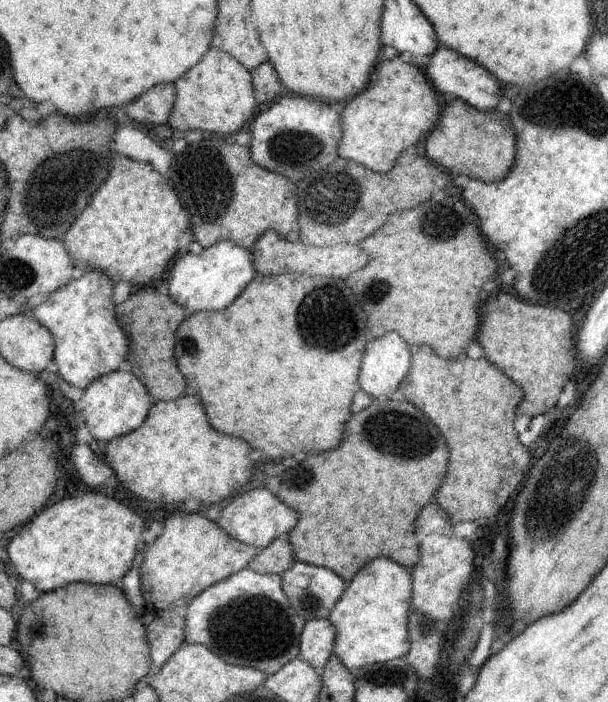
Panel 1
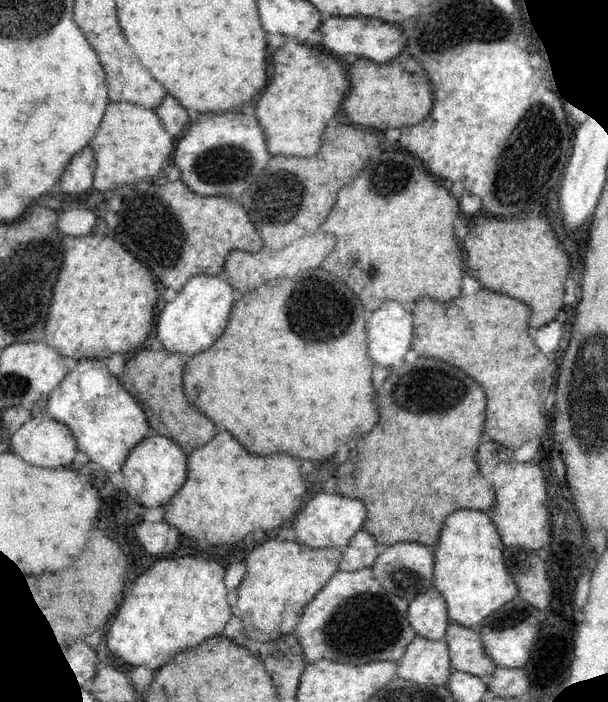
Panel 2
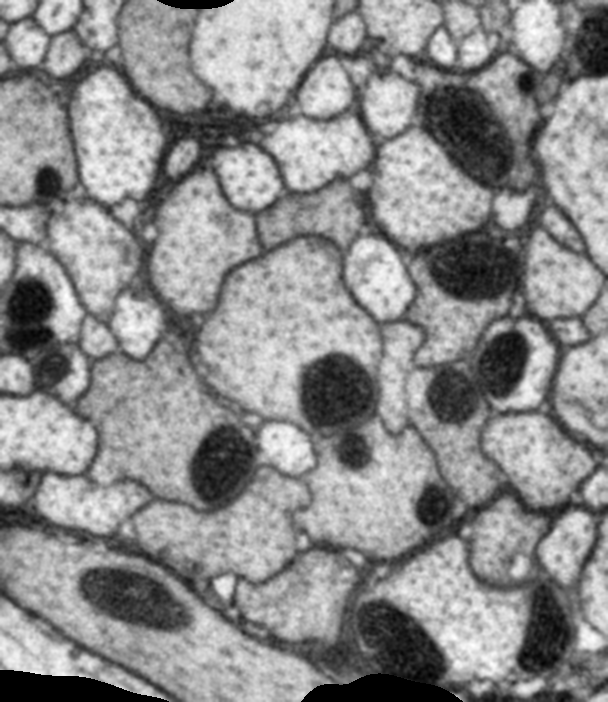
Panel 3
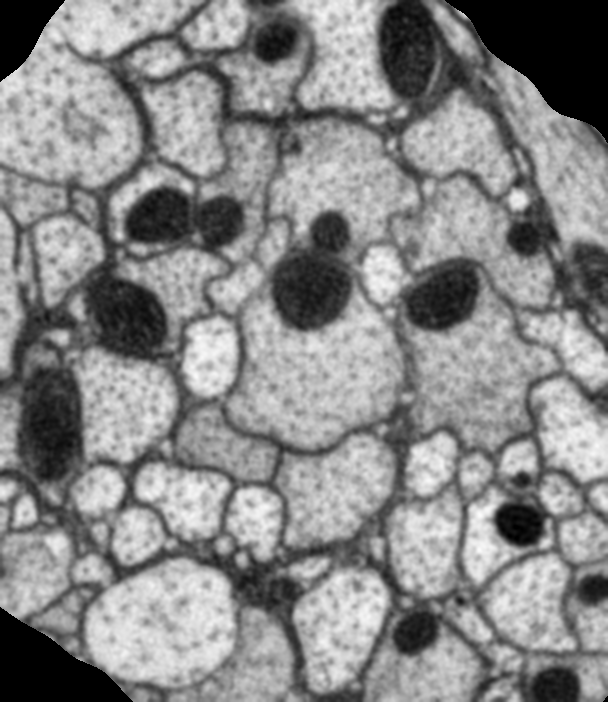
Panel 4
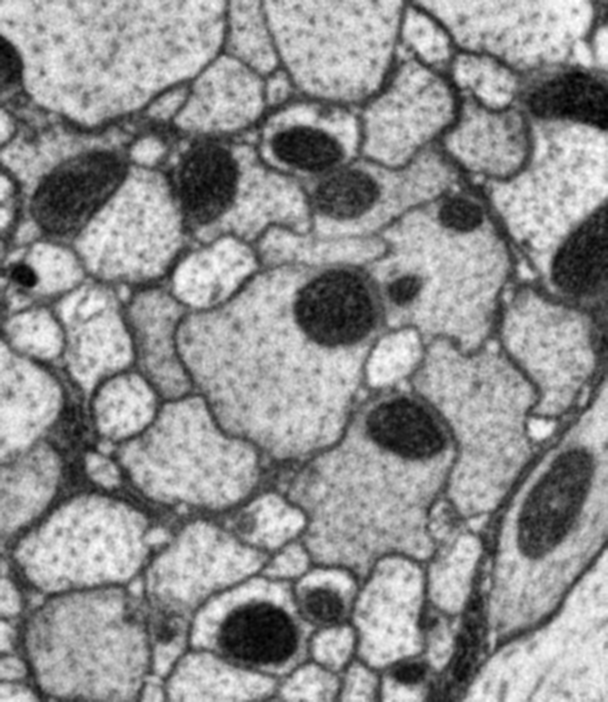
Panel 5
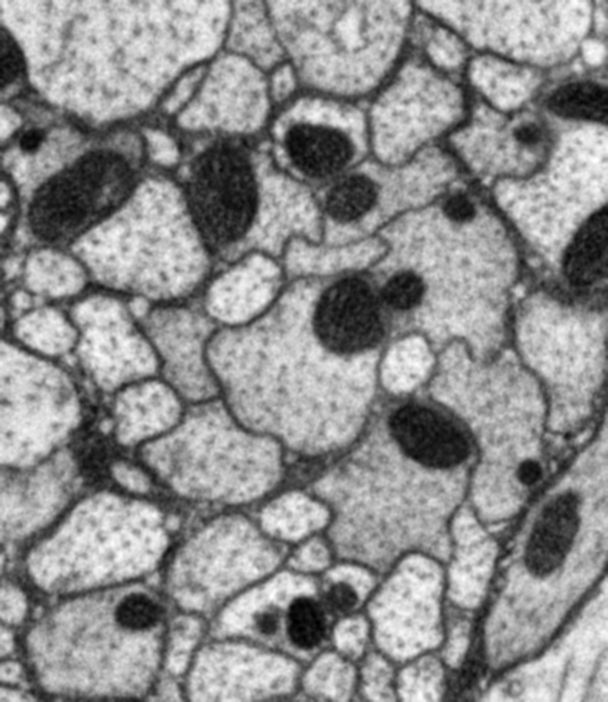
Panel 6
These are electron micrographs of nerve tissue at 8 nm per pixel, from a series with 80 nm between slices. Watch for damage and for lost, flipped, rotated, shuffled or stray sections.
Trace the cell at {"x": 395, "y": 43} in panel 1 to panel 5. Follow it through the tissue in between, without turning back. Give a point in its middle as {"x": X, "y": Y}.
{"x": 429, "y": 40}

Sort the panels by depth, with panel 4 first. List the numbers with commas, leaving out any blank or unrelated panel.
4, 6, 3, 5, 2, 1

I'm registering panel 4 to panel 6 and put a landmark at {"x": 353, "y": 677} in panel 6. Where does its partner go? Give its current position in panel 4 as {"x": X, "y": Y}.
{"x": 590, "y": 524}

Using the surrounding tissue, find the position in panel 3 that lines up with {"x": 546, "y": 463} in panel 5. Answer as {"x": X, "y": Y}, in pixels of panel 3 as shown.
{"x": 187, "y": 591}

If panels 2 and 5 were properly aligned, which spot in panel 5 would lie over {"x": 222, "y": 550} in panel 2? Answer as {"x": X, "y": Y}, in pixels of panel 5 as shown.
{"x": 151, "y": 507}

